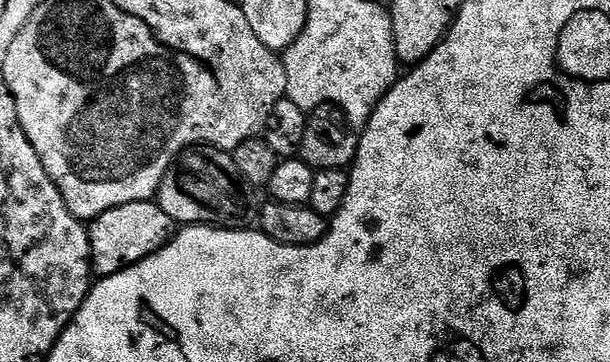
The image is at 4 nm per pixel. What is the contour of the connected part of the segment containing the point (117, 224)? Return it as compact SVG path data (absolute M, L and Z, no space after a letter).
M146 200L130 202L126 206L114 206L114 210L106 210L91 221L89 228L92 229L88 232L88 260L92 263L93 277L96 278L113 276L146 258L156 255L158 250L162 250L168 245L174 232L173 225L159 213L153 203Z

